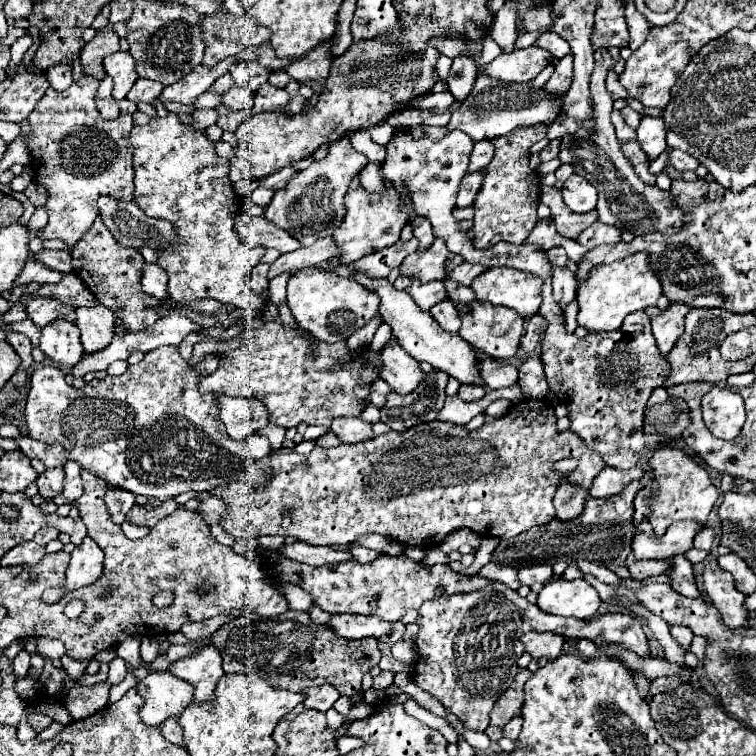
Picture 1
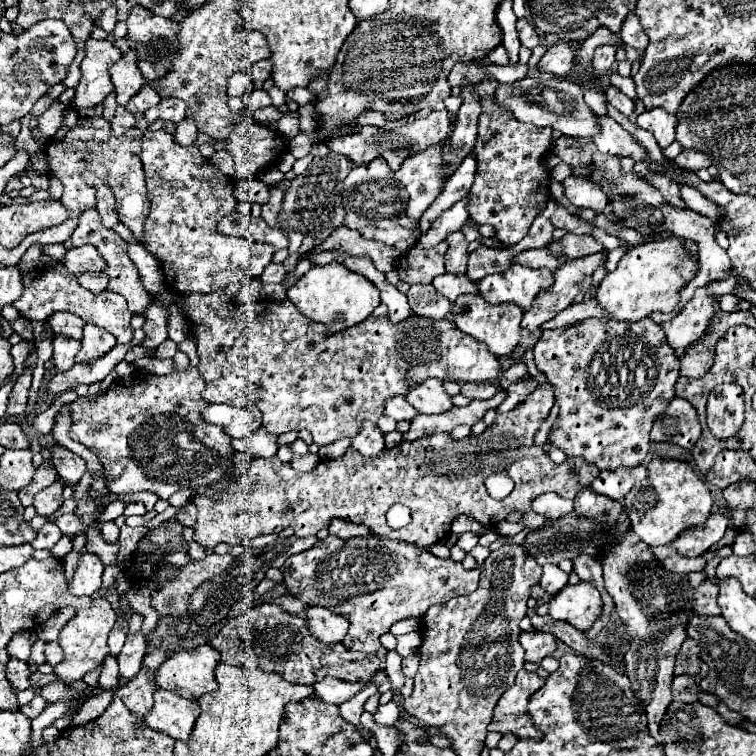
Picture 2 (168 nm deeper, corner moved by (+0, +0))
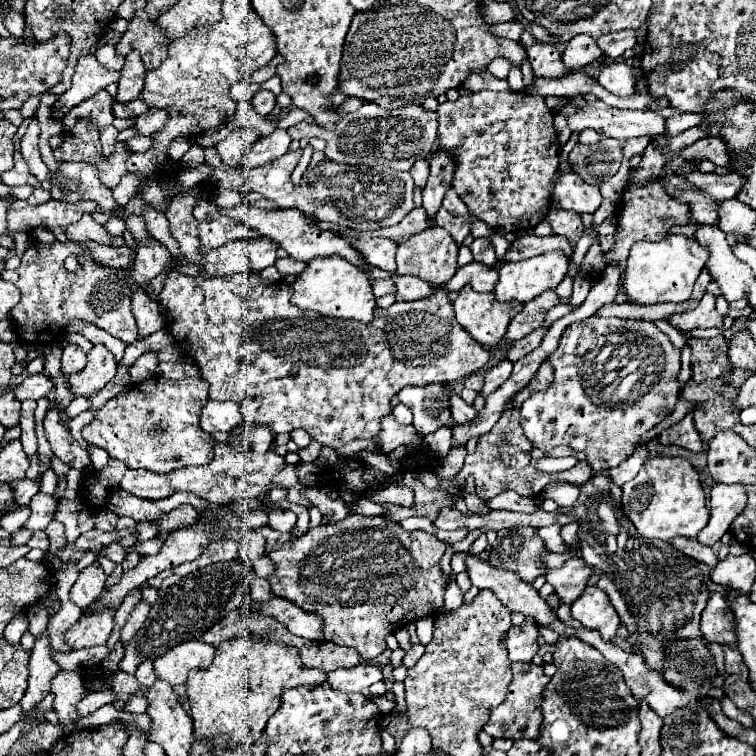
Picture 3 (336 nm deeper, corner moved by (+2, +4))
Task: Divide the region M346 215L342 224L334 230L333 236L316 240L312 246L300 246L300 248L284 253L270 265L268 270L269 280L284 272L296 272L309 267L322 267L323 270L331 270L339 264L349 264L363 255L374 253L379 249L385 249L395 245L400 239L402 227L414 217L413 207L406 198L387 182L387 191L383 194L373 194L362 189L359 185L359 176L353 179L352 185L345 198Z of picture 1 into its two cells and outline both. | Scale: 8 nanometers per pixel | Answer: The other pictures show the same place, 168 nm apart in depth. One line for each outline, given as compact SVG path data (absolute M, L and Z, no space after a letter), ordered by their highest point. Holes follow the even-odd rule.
M359 176L353 179L352 185L345 198L346 215L342 224L334 230L333 238L335 245L340 248L341 254L338 258L326 262L322 265L323 270L331 270L339 264L349 264L356 261L363 255L374 253L379 249L385 249L395 245L400 239L400 231L402 227L414 217L413 207L406 198L402 198L401 194L387 182L387 191L383 194L373 194L362 189L359 185Z
M333 236L316 240L312 246L300 248L284 253L270 265L268 270L269 280L284 272L296 272L309 267L322 267L326 262L338 258L340 248L335 245Z

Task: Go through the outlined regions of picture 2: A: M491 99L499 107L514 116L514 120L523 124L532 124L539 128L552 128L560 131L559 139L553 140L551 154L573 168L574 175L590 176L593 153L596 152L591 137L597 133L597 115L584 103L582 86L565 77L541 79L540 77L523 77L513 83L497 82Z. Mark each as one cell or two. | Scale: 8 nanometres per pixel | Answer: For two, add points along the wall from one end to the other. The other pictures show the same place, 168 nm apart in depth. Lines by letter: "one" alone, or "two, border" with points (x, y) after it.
A: two, border (562, 134), (572, 137), (584, 136), (590, 138)

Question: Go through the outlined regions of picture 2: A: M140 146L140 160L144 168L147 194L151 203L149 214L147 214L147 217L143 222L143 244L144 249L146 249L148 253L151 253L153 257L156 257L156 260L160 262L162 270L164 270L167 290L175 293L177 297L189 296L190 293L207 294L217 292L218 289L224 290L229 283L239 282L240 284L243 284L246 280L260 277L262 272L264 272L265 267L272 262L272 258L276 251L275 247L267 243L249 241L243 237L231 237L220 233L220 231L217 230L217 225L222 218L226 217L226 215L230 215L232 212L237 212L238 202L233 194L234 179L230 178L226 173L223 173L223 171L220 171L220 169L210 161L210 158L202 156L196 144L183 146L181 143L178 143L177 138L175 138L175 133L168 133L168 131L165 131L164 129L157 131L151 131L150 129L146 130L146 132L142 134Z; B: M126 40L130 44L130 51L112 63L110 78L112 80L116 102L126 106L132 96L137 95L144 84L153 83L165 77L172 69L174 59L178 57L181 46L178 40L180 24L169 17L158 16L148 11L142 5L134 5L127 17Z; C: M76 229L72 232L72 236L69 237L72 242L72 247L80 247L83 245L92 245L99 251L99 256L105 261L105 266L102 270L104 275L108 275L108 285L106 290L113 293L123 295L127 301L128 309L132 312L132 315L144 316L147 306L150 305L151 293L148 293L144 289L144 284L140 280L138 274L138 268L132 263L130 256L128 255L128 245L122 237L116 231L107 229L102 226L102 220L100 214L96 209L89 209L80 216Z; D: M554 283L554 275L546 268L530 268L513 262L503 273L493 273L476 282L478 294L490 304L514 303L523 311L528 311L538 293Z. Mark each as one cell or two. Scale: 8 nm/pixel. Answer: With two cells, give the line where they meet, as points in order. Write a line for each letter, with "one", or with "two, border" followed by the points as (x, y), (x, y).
A: one
B: two, border (131, 50), (136, 55), (136, 66), (139, 72), (148, 82)
C: one
D: one

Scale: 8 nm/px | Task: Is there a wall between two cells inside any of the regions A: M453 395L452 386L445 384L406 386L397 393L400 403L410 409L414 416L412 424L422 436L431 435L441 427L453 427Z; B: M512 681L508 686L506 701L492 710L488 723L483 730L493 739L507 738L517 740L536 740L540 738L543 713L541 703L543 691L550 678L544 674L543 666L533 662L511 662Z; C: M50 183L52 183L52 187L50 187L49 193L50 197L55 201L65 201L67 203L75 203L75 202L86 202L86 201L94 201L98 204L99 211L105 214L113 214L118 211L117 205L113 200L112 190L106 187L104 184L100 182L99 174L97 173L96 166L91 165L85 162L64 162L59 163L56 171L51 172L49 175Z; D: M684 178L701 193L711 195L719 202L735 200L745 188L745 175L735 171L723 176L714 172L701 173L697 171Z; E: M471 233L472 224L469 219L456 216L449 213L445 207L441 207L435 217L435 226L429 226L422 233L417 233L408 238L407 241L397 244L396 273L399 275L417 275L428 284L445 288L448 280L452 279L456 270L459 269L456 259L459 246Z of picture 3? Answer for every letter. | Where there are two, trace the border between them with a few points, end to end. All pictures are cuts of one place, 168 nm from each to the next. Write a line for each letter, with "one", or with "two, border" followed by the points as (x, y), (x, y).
A: one
B: one
C: one
D: one
E: two, border (435, 226), (443, 228), (459, 245)

